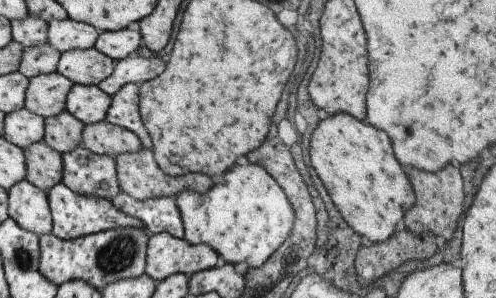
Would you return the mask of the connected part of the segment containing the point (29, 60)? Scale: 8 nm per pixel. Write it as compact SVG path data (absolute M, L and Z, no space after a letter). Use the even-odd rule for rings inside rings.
M48 43L25 48L21 57L19 71L28 79L40 74L57 71L61 53Z

